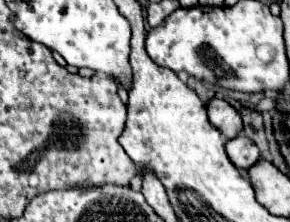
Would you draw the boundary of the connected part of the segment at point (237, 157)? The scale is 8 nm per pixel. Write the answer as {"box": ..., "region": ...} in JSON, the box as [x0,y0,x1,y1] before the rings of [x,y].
{"box":[226,136,260,168],"region":[[[236,136],[236,138],[228,140],[226,154],[230,156],[230,160],[236,168],[250,168],[256,160],[260,160],[258,146],[246,136]]]}

